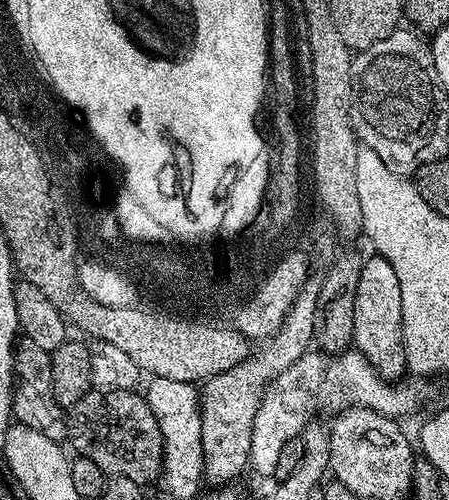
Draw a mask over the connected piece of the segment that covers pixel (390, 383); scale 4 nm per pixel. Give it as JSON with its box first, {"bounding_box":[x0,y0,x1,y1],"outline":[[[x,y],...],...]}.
{"bounding_box":[250,348,427,475],"outline":[[[354,348],[345,350],[331,361],[329,361],[328,355],[322,352],[303,354],[293,364],[289,364],[289,368],[285,368],[271,381],[270,386],[263,391],[259,399],[257,416],[253,420],[253,432],[251,433],[250,469],[252,471],[255,469],[259,474],[274,475],[275,469],[278,468],[278,456],[281,455],[282,448],[290,442],[296,441],[302,435],[308,422],[316,417],[315,409],[318,406],[323,410],[331,410],[330,412],[342,412],[352,406],[368,406],[373,412],[384,414],[386,418],[403,420],[406,414],[421,409],[427,402],[427,386],[423,383],[426,381],[407,381],[382,378],[369,364],[369,360],[365,360],[365,356]]]}

